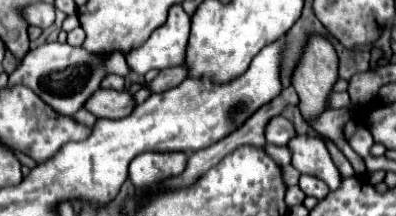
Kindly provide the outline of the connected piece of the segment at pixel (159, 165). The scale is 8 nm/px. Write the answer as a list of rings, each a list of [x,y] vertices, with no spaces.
[[[144,152],[130,164],[130,180],[136,190],[148,188],[170,176],[178,176],[186,168],[184,152]]]

